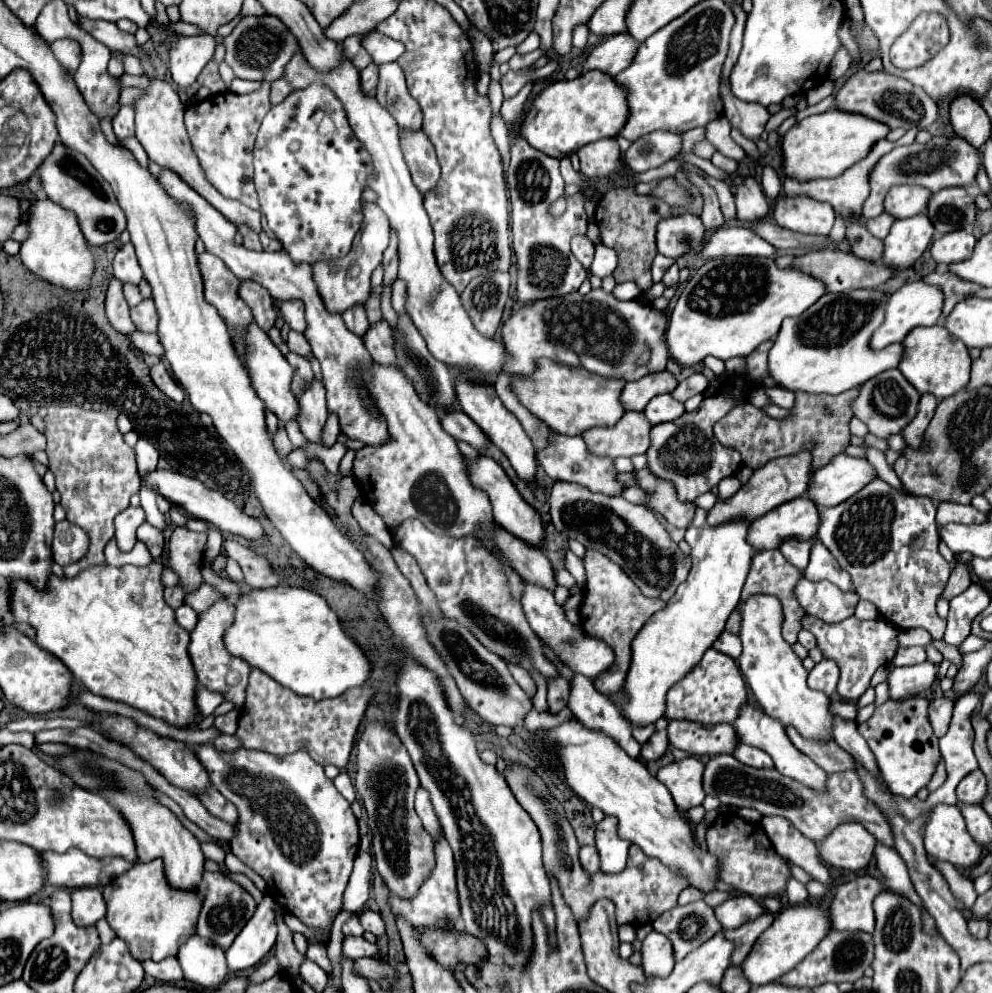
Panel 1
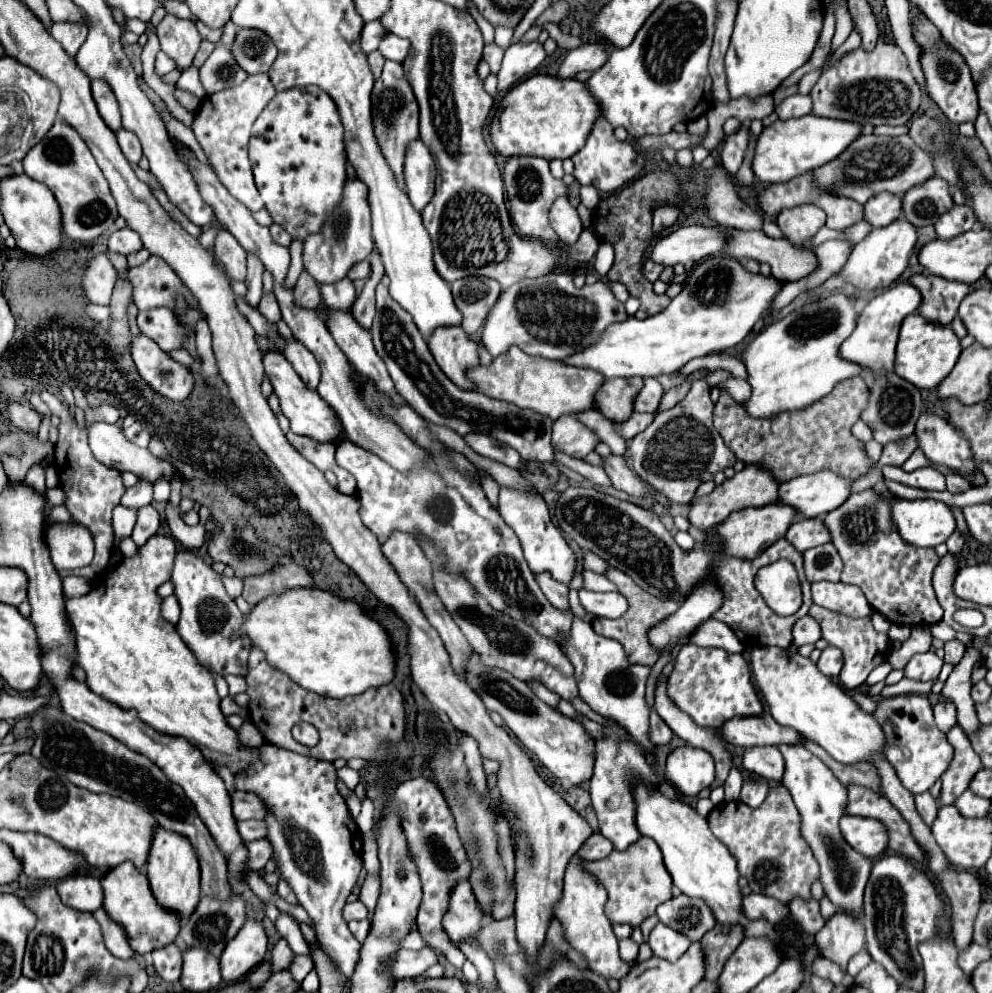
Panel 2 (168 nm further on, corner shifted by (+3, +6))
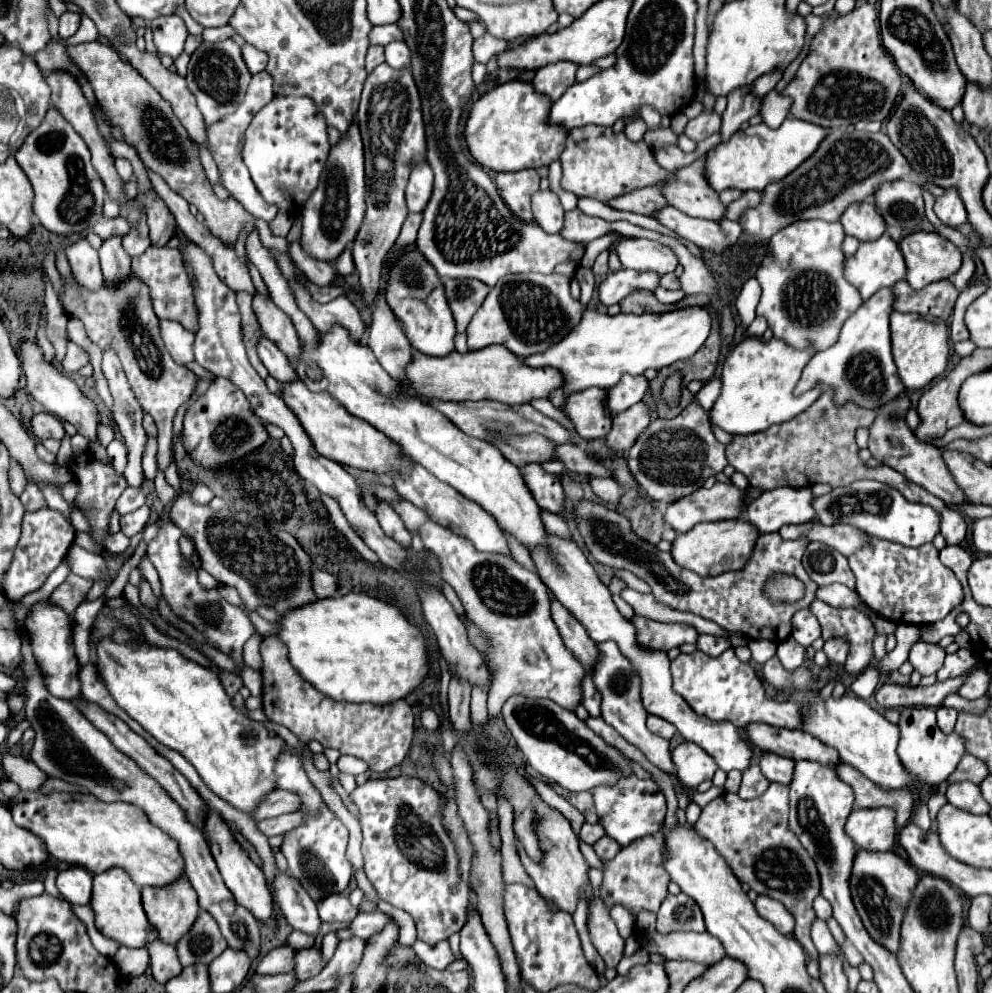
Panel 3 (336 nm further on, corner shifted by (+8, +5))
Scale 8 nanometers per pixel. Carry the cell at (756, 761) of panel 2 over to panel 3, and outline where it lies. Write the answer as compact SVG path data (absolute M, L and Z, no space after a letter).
M763 753L761 761L759 761L761 773L769 781L785 783L785 785L789 785L791 777L793 777L793 765L795 765L793 759L787 759L787 757L781 757L781 755L773 755L773 753Z

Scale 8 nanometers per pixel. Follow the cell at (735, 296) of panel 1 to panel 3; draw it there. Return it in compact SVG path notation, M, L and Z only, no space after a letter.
M685 307L667 313L619 313L607 315L587 309L581 325L545 353L527 357L529 367L555 367L565 375L565 391L587 387L611 389L621 375L643 375L647 369L663 369L675 361L689 359L711 333L711 313L707 307Z

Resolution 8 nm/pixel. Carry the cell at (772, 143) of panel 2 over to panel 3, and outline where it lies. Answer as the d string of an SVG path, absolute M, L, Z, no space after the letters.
M787 117L779 129L771 129L765 123L737 131L727 143L719 143L707 153L705 177L715 191L729 187L741 191L763 191L767 185L781 181L787 173L793 173L803 161L807 161L829 135L831 129L821 125L811 125L809 121L799 121L797 117Z

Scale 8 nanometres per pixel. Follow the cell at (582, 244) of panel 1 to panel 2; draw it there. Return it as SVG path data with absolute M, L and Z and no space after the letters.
M558 196L554 200L554 204L550 206L550 224L554 228L554 232L558 234L558 238L566 244L572 244L578 240L580 232L582 232L582 222L578 218L576 208L572 206L572 202L566 196Z

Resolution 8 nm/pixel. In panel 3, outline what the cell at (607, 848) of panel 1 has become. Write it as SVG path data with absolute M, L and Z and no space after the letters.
M623 775L617 779L615 785L601 785L591 789L595 799L595 809L599 815L599 823L603 825L605 833L613 837L621 847L629 845L631 841L657 833L661 821L665 819L667 805L665 795L653 781L643 781L635 775Z

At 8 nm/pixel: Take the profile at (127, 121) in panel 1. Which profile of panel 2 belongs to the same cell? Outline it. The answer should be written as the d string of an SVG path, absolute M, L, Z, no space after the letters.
M122 128L120 132L116 132L116 136L118 136L118 144L120 144L122 154L126 156L126 160L128 160L130 164L138 164L140 158L142 158L140 140L138 140L132 132L128 132L128 130L124 130L124 128Z

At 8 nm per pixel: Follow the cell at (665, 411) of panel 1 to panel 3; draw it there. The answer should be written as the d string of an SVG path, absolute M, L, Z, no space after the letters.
M641 375L641 377L623 377L613 389L609 389L609 397L607 397L607 407L609 411L621 413L627 411L629 407L633 407L635 403L639 403L643 399L643 395L649 389L649 381Z

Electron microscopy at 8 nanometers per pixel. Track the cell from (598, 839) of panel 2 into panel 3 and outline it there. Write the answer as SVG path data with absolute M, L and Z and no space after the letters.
M601 837L601 841L597 841L595 845L593 845L593 849L595 849L595 853L597 853L597 857L601 859L601 861L609 861L609 859L613 859L615 855L617 855L617 851L621 849L619 845L617 845L617 841L613 841L611 837Z

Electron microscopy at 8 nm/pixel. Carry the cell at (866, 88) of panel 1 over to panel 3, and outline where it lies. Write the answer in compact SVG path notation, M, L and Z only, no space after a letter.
M863 3L841 19L825 23L825 29L811 43L809 57L783 95L793 97L793 117L835 129L863 119L887 121L901 95L901 85L903 77L881 43L879 11L873 3Z

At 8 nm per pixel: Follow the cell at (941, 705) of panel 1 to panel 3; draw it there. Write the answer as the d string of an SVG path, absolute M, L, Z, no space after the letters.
M939 707L937 709L937 725L943 733L951 733L957 721L957 711L949 709L949 707Z

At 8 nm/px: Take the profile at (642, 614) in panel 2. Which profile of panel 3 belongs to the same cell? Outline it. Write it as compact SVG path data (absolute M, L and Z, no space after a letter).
M633 615L631 623L637 629L637 643L651 651L669 651L683 643L695 643L697 631L685 623L659 623L641 615Z

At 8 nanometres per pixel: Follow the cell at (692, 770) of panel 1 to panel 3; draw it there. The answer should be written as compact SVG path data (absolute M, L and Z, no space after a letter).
M687 741L681 743L679 747L675 747L671 757L675 763L677 777L687 789L697 789L699 783L713 779L717 771L717 763L713 761L713 757L709 757L695 743L687 743Z

